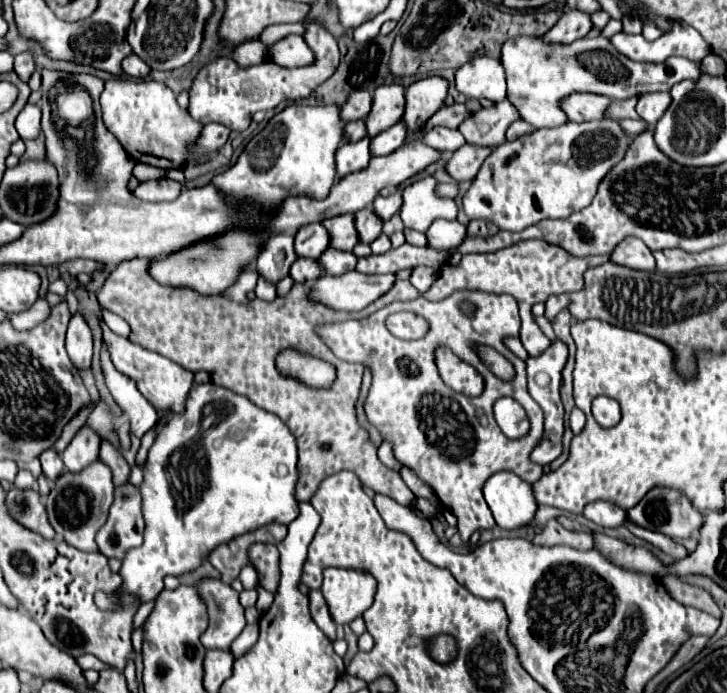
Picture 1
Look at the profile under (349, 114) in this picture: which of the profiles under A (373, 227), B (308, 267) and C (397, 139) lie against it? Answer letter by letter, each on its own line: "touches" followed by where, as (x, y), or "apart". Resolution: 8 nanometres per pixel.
A: apart
B: apart
C: apart

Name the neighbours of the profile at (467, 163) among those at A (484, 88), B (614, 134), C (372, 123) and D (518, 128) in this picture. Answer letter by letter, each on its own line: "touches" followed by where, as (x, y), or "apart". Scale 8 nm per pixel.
A: apart
B: touches (481, 164)
C: apart
D: apart

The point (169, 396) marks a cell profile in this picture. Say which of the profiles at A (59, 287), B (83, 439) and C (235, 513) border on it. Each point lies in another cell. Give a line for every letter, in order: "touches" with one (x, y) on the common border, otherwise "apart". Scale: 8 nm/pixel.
A: apart
B: apart
C: touches (185, 401)

